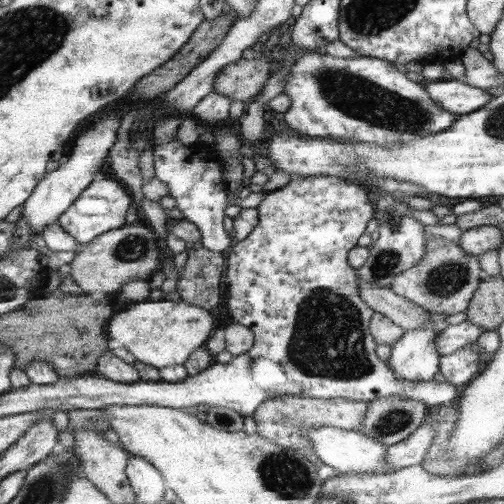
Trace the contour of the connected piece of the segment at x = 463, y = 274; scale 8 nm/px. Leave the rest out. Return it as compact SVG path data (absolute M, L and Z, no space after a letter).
M427 233L427 246L425 256L413 268L398 274L392 282L391 288L401 296L408 298L422 306L429 313L437 315L454 315L466 313L470 308L475 291L488 277L483 270L481 260L468 253L460 241L447 241L443 236L434 236Z

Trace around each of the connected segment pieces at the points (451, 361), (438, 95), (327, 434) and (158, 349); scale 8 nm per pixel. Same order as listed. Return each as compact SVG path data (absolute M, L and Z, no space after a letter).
M470 346L460 348L453 354L441 356L439 360L439 371L445 381L455 385L465 386L478 377L484 368L485 364L480 359L480 354Z
M456 79L426 81L427 94L443 110L453 114L467 115L485 107L494 97L476 86Z
M312 426L310 432L304 437L309 437L316 453L325 465L332 466L343 474L347 473L377 473L388 456L388 444L383 444L375 437L367 436L363 432L343 430L331 426Z
M149 300L137 304L120 304L119 310L110 320L108 335L109 338L120 341L122 346L133 354L134 360L145 362L145 364L150 364L152 367L161 370L167 368L167 366L185 364L197 348L205 348L206 342L213 334L213 328L215 328L213 314L205 308L201 308L201 306L195 306L183 300L180 302Z

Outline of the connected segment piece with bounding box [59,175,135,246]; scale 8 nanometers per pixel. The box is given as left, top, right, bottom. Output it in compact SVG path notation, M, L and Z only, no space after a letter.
M108 175L96 179L86 191L73 203L73 206L60 216L59 224L76 236L85 246L99 235L127 225L127 212L135 203L134 196L127 192L127 187Z

